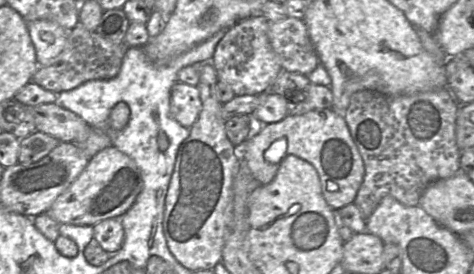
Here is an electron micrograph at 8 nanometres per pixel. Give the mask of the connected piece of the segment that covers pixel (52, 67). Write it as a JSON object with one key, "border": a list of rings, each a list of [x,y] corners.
{"border":[[[78,22],[71,31],[68,31],[66,45],[61,54],[51,64],[38,66],[32,81],[58,95],[90,80],[112,79],[119,73],[128,48],[124,42],[111,42],[96,31],[87,30]]]}

